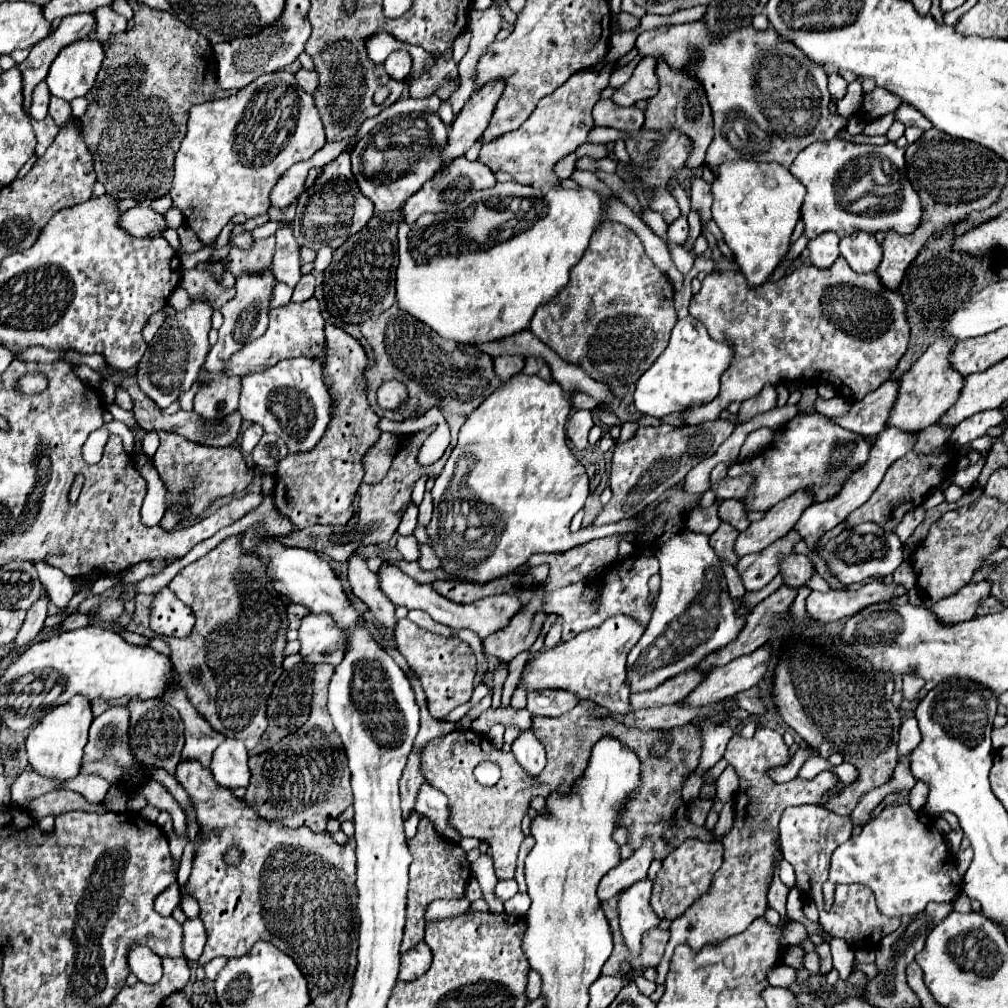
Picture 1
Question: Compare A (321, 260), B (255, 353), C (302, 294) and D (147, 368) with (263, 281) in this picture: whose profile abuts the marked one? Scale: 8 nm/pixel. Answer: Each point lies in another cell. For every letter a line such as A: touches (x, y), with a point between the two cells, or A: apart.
A: apart
B: touches (249, 342)
C: apart
D: touches (206, 356)

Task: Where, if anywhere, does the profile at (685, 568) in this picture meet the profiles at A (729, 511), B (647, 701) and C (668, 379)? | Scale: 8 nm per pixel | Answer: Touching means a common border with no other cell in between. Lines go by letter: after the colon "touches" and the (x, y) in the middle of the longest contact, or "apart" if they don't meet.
A: apart
B: touches (664, 681)
C: apart

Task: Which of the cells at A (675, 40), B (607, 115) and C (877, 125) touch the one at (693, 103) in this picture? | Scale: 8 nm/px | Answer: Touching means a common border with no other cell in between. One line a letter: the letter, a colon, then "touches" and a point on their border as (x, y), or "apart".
A: touches (706, 98)
B: touches (644, 119)
C: apart

